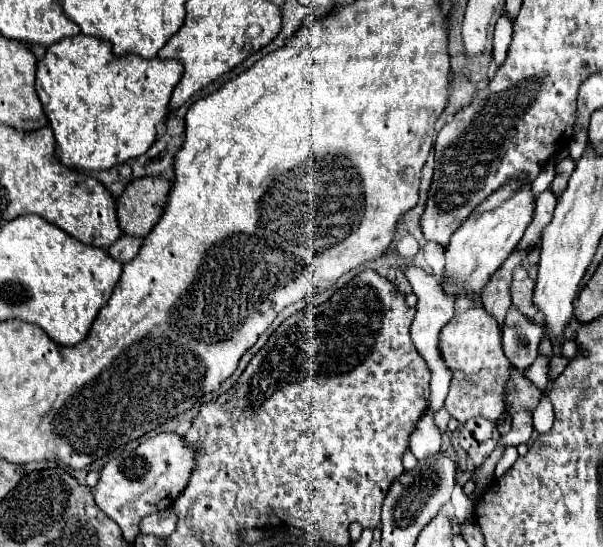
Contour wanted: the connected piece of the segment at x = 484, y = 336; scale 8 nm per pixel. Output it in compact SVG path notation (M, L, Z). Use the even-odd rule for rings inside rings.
M475 305L455 315L443 327L439 347L447 367L453 371L453 381L445 399L445 407L451 417L455 417L459 423L465 423L475 415L497 421L507 411L503 403L503 387L507 385L507 379L513 371L511 361L501 349L499 323L487 311L483 311L481 305Z

